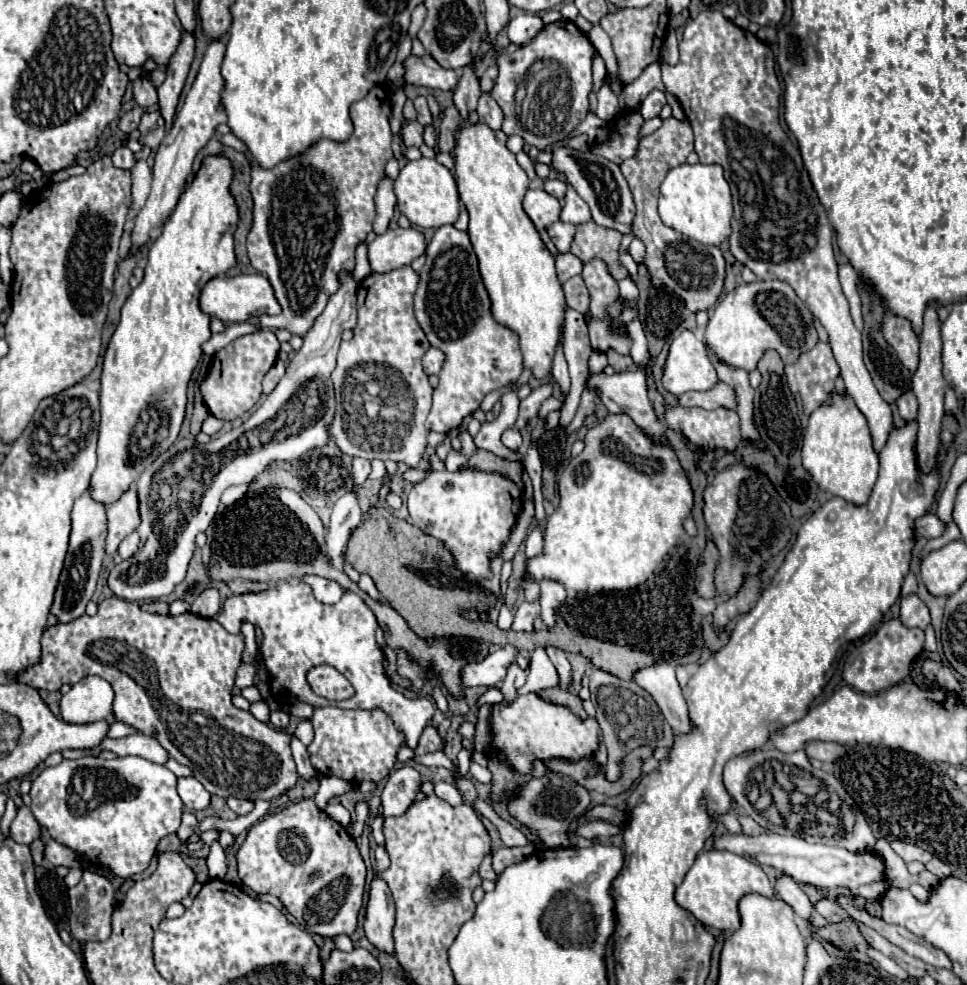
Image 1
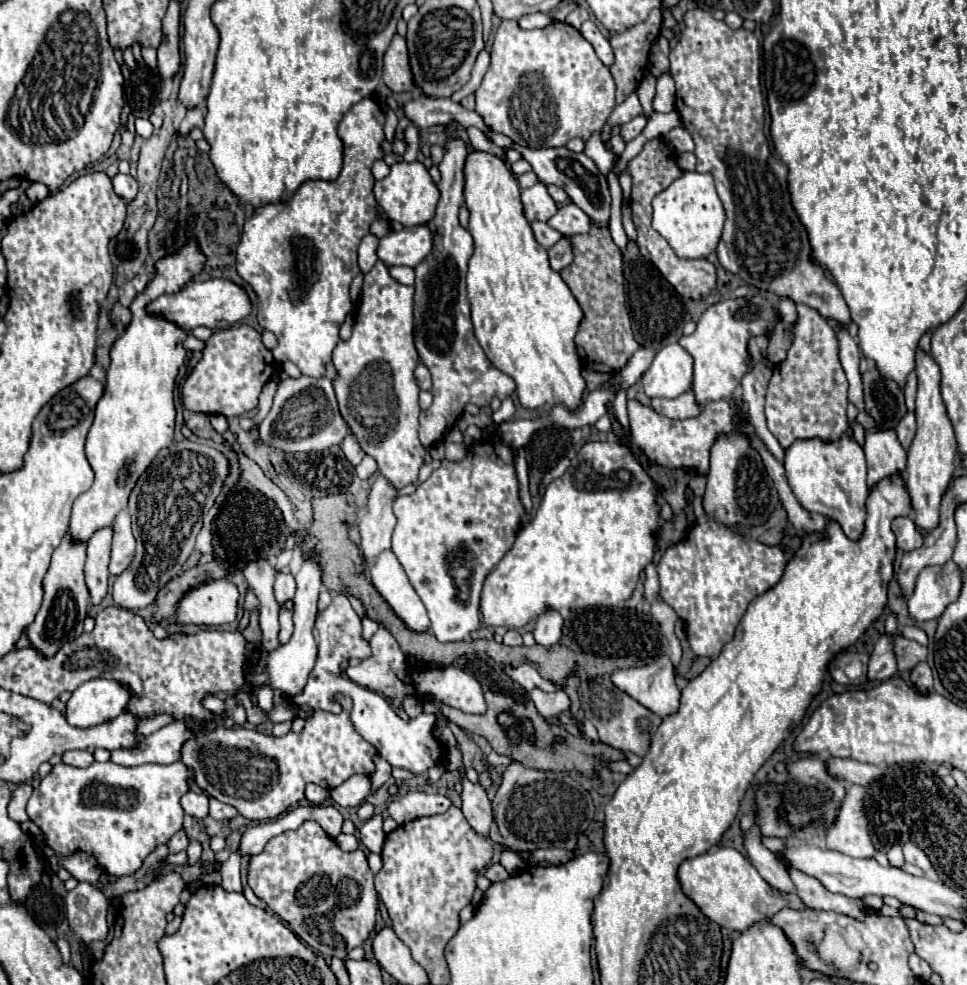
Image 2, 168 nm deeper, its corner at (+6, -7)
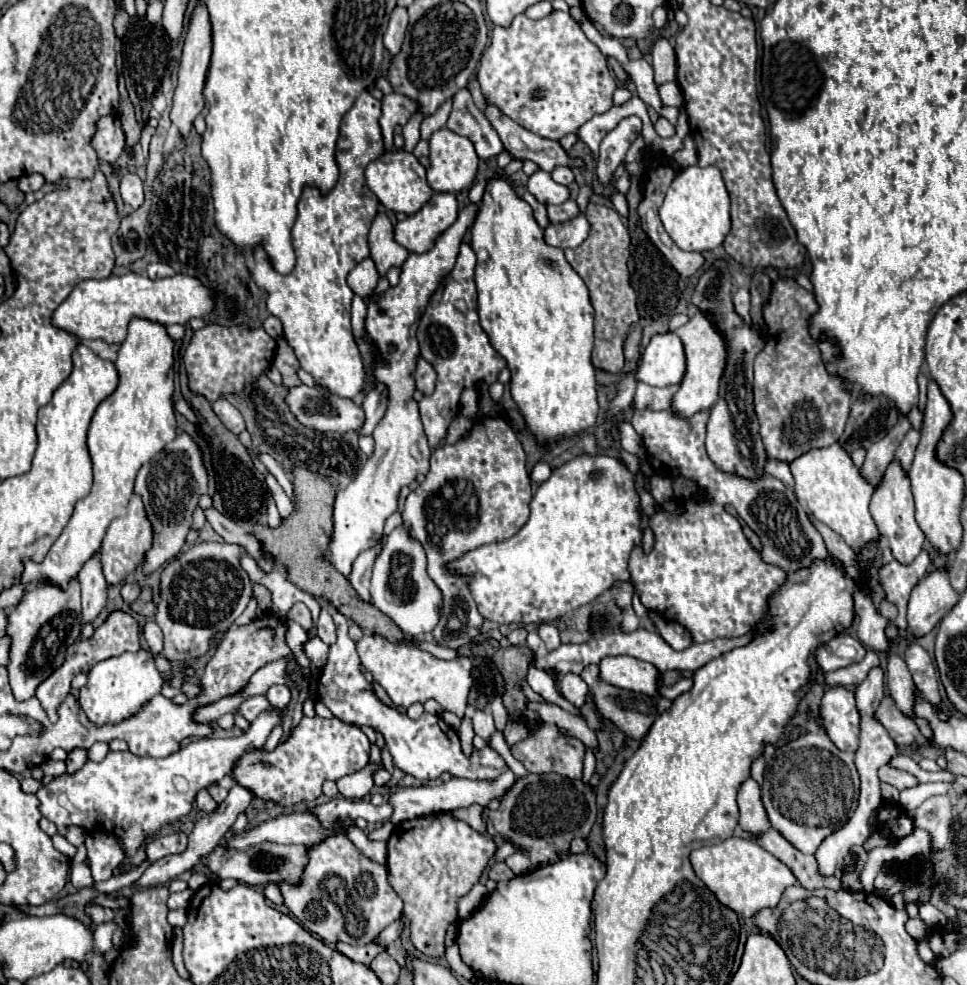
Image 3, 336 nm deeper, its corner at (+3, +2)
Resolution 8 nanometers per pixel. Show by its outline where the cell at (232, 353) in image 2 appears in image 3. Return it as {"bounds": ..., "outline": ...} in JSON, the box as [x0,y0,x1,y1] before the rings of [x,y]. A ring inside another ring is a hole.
{"bounds":[183,325,275,401],"outline":[[[205,325],[195,331],[191,343],[183,355],[183,363],[189,375],[189,385],[195,393],[201,393],[209,401],[221,395],[241,391],[247,383],[255,381],[269,365],[275,353],[275,339],[271,339],[265,329],[245,329],[241,327],[221,327]]]}

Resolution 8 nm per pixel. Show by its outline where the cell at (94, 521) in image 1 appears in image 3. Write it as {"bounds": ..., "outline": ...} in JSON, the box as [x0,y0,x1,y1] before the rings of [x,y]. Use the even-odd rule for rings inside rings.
{"bounds":[5,579,81,701],"outline":[[[77,579],[69,587],[57,589],[55,585],[41,583],[33,585],[23,597],[21,605],[9,611],[5,633],[11,639],[9,663],[5,665],[9,673],[9,683],[13,697],[17,701],[27,701],[35,695],[35,689],[63,665],[67,649],[79,639],[81,633],[81,591]]]}

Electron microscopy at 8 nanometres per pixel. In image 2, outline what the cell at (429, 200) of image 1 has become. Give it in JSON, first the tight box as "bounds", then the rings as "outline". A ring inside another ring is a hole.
{"bounds":[374,162,440,228],"outline":[[[396,162],[390,168],[390,174],[384,180],[376,182],[374,196],[390,220],[396,220],[402,226],[410,228],[410,226],[424,226],[424,224],[432,222],[432,218],[436,214],[436,204],[440,200],[440,190],[434,184],[434,180],[430,178],[424,164],[420,164],[420,162],[412,162],[412,164]]]}

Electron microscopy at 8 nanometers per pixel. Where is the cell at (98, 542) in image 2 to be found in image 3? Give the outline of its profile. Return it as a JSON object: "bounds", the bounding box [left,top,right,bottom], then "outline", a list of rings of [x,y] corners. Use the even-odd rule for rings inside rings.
{"bounds":[77,553,107,625],"outline":[[[97,553],[85,563],[81,573],[77,575],[77,581],[81,585],[81,603],[83,603],[81,623],[87,625],[101,613],[107,601],[107,585],[101,573],[101,563],[97,561]]]}

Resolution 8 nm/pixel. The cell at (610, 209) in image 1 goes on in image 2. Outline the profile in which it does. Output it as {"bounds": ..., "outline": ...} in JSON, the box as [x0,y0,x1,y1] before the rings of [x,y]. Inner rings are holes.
{"bounds":[516,146,612,228],"outline":[[[516,146],[516,150],[524,156],[524,160],[530,162],[530,166],[536,172],[536,176],[540,178],[540,182],[560,186],[568,194],[568,198],[578,208],[582,208],[582,212],[590,218],[590,222],[594,226],[602,226],[602,228],[608,226],[612,198],[610,198],[610,190],[608,190],[606,176],[598,170],[598,166],[594,164],[592,158],[588,158],[584,152],[580,152],[580,154],[570,152],[564,146],[562,148],[538,148],[538,150],[530,150],[530,148]]]}

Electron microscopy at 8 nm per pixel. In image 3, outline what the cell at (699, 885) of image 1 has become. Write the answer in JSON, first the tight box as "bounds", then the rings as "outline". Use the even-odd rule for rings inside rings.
{"bounds":[691,837,797,917],"outline":[[[729,837],[721,843],[691,851],[691,865],[695,869],[695,875],[715,893],[715,897],[743,917],[753,917],[759,909],[775,907],[783,891],[789,885],[797,883],[795,875],[785,863],[781,863],[761,845],[745,841],[741,837]]]}

